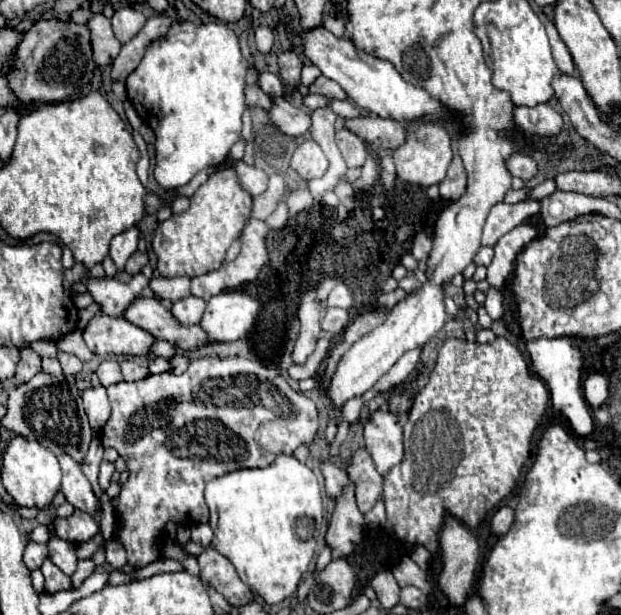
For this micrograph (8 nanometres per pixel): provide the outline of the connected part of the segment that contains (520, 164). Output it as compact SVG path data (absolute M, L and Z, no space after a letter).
M525 153L513 155L507 161L507 167L509 167L511 175L521 177L523 181L529 181L529 179L533 179L537 175L537 161L531 155L525 155Z

